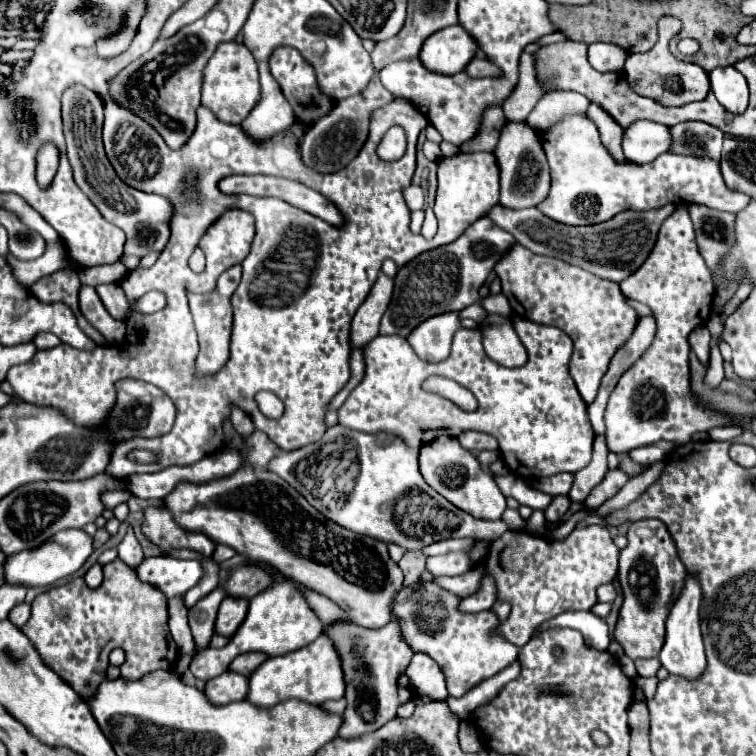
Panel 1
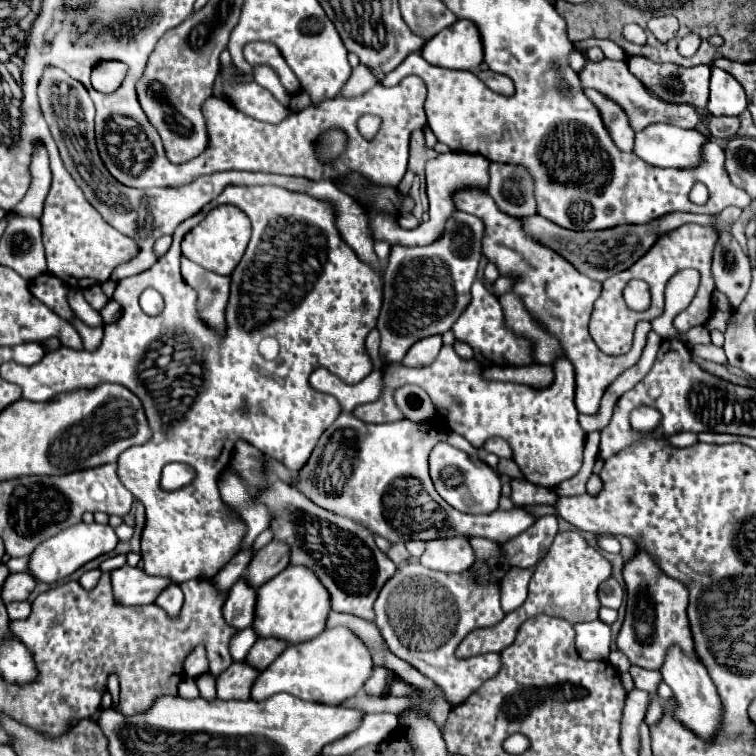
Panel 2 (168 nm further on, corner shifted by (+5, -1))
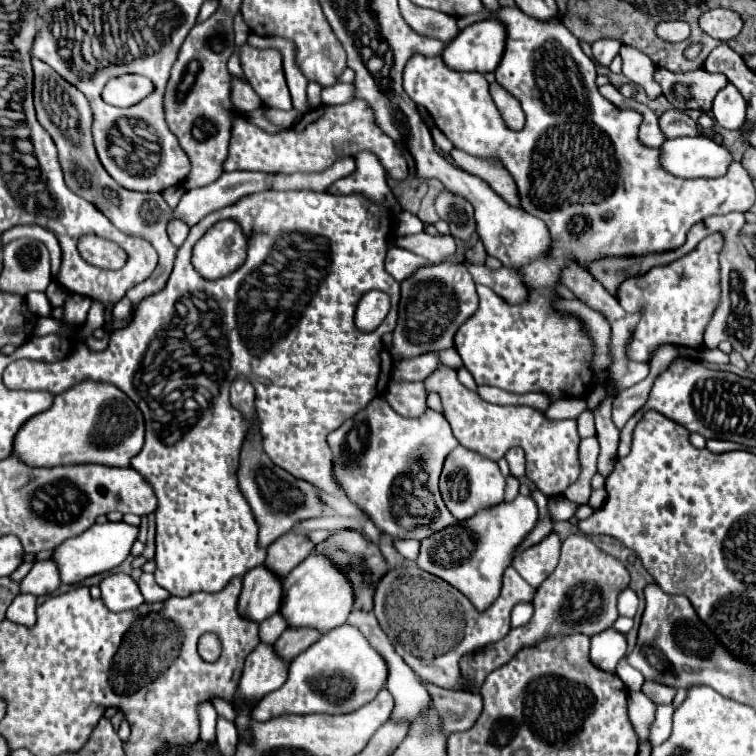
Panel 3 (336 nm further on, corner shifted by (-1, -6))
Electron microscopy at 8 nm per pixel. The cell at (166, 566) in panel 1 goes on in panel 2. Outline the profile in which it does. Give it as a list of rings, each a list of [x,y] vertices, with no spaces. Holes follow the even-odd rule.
[[[121,567],[111,571],[111,585],[115,601],[121,605],[149,605],[155,597],[171,585],[171,581],[163,577],[151,577],[143,573],[139,567]]]

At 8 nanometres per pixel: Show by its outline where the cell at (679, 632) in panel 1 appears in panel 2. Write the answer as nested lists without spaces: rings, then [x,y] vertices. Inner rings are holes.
[[[671,647],[665,663],[661,667],[661,675],[663,681],[673,689],[675,693],[675,709],[671,711],[671,717],[675,721],[681,721],[689,731],[693,731],[695,735],[699,735],[703,741],[713,741],[715,735],[721,729],[721,719],[723,719],[723,705],[721,699],[717,695],[717,689],[705,669],[703,663],[689,659],[681,649]]]

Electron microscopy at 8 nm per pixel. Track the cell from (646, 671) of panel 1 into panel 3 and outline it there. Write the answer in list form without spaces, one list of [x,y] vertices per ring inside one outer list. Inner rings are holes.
[[[647,680],[641,688],[643,694],[647,694],[647,698],[651,698],[651,702],[655,704],[671,704],[673,696],[675,696],[675,690],[671,686],[663,686],[659,682],[651,682]]]

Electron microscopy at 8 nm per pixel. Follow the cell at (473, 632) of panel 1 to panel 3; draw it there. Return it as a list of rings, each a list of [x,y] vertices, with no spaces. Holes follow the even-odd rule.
[[[403,566],[389,570],[389,574],[379,582],[373,612],[397,654],[415,670],[421,682],[437,684],[447,690],[469,690],[469,682],[459,670],[459,658],[501,640],[511,630],[511,608],[517,602],[529,602],[533,594],[535,588],[523,582],[517,570],[509,566],[503,572],[499,598],[487,610],[479,612],[467,596],[451,588],[445,580],[431,576],[417,566]]]

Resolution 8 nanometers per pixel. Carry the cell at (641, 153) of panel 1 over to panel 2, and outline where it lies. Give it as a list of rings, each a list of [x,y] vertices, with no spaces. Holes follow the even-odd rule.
[[[657,123],[637,133],[633,153],[655,167],[695,169],[703,161],[701,149],[705,141],[709,137],[697,129]]]

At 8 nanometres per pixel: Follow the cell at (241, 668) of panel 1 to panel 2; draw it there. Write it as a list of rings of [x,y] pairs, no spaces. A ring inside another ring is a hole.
[[[257,639],[257,643],[251,647],[249,655],[247,655],[247,661],[257,667],[259,671],[263,671],[265,667],[269,667],[283,651],[287,649],[285,641],[277,641],[277,639]]]

